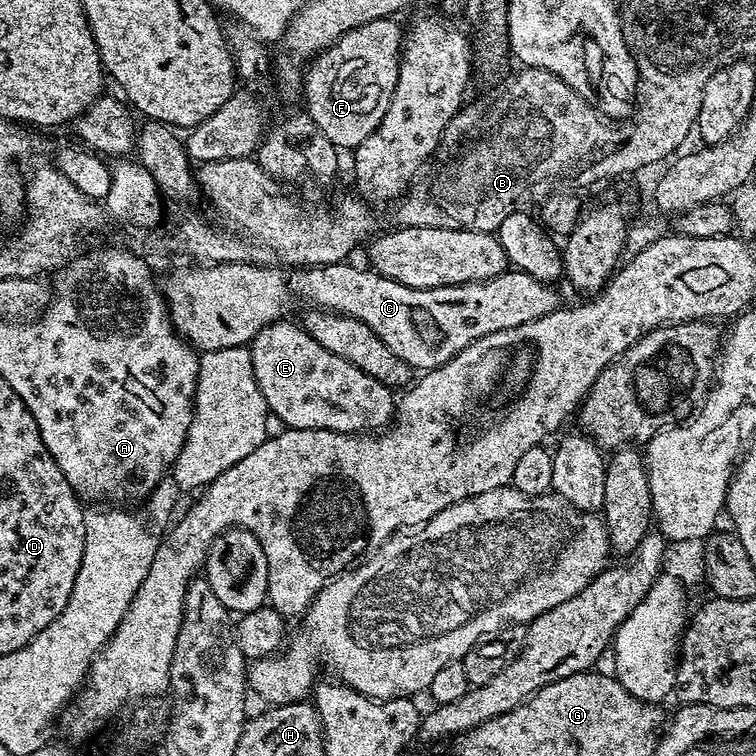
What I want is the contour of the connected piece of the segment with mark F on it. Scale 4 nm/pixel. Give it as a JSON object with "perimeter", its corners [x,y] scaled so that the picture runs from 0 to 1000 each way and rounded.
{"perimeter":[[[528,25],[484,29],[463,38],[411,81],[399,95],[401,142],[446,197],[470,198],[505,161],[526,108],[536,38]]]}

